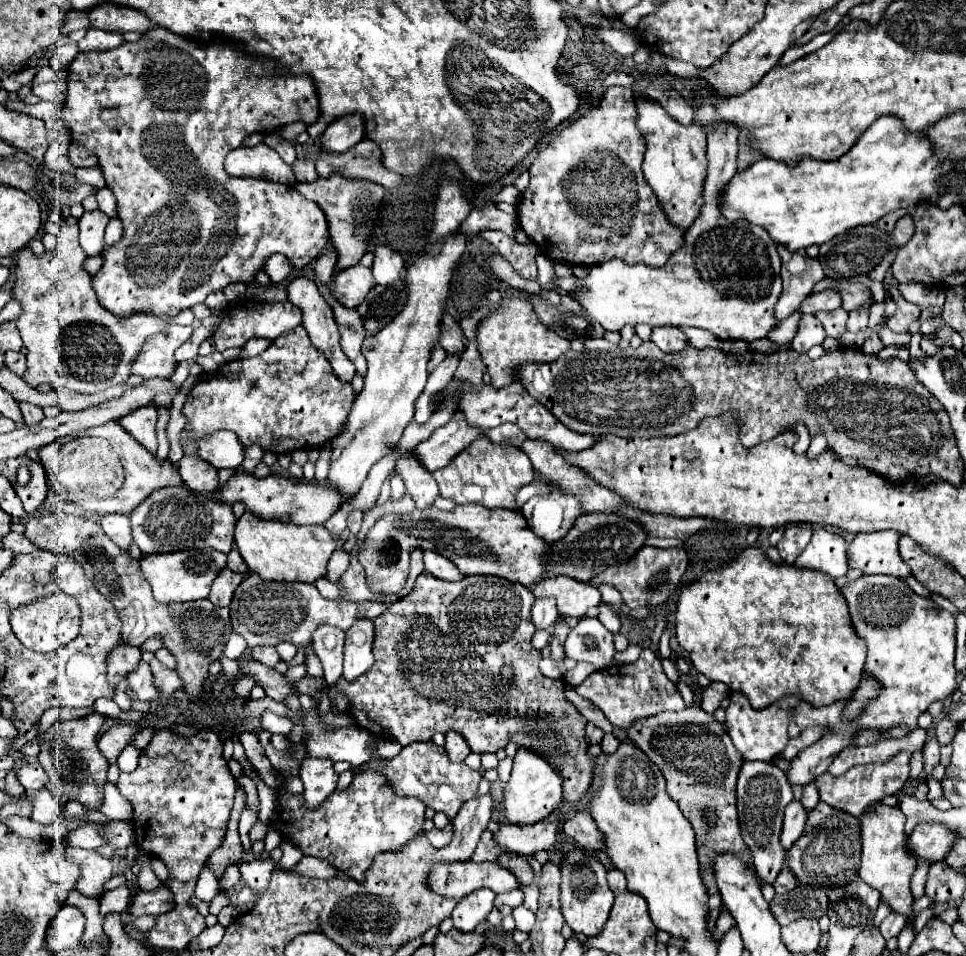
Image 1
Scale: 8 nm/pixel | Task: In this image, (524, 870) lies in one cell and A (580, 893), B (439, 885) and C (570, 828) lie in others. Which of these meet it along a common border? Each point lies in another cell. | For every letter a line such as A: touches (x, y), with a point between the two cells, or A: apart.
A: apart
B: touches (510, 871)
C: apart

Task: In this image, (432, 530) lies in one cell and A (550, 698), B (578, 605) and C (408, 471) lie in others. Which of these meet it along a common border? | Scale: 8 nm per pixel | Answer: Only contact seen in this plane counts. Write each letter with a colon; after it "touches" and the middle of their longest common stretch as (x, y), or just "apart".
A: touches (512, 582)
B: touches (539, 581)
C: touches (425, 508)

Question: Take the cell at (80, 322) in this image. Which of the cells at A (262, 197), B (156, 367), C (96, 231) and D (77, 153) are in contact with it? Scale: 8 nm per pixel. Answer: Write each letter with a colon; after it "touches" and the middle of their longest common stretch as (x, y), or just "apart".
A: touches (132, 313)
B: touches (154, 335)
C: touches (79, 242)
D: apart

